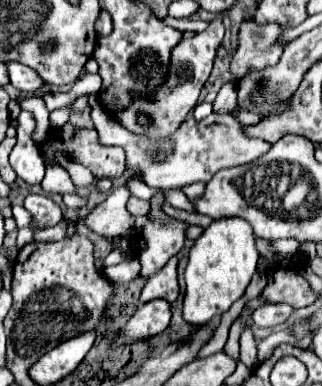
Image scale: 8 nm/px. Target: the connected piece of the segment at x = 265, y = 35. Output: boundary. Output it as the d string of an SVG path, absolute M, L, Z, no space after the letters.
M246 18L238 34L242 46L238 46L230 62L232 78L240 80L240 76L246 76L250 70L268 68L280 62L280 52L286 48L286 42L278 42L282 32L284 28L278 24L258 26L252 18Z

